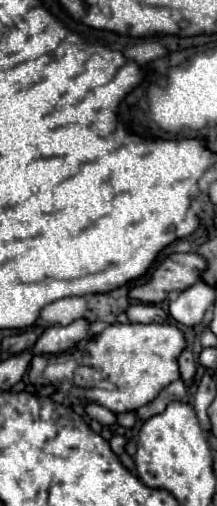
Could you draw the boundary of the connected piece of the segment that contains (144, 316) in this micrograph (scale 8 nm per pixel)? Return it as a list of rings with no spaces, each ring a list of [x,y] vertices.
[[[136,302],[128,308],[126,314],[128,314],[130,322],[142,322],[142,324],[148,324],[148,322],[162,322],[164,324],[164,322],[168,322],[168,314],[156,304]]]

